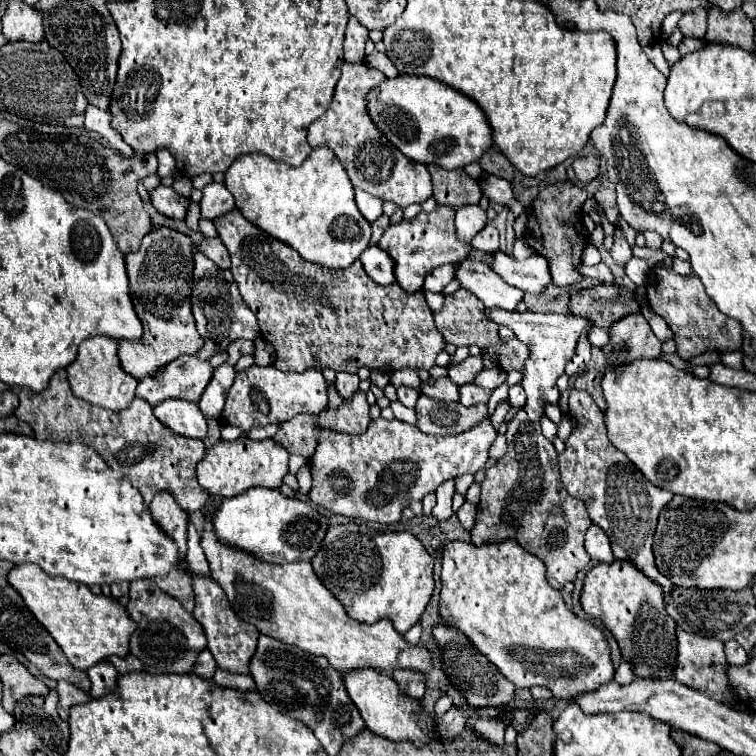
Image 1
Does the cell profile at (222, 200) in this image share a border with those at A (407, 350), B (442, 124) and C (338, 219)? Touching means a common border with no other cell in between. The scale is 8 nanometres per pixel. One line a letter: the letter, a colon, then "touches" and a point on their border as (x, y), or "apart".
A: touches (224, 213)
B: apart
C: touches (230, 194)

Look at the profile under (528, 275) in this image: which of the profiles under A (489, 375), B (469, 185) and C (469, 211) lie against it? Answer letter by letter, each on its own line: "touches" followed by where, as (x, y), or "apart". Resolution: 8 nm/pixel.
A: apart
B: apart
C: apart

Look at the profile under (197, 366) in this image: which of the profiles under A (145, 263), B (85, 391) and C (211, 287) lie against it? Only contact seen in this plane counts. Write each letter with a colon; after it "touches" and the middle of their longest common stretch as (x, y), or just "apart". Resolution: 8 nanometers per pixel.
A: touches (166, 364)
B: touches (136, 387)
C: touches (201, 358)

